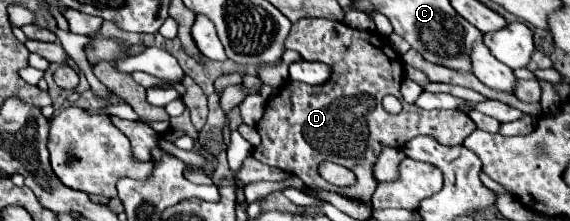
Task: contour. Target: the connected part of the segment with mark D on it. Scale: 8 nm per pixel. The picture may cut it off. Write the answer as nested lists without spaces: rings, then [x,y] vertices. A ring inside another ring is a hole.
[[[303,18],[291,26],[285,50],[295,50],[305,60],[325,62],[333,70],[333,78],[323,86],[289,80],[273,98],[269,98],[263,118],[255,124],[261,134],[261,144],[253,148],[253,158],[299,176],[307,186],[319,186],[371,204],[371,196],[377,188],[373,164],[385,146],[401,148],[415,136],[435,136],[441,144],[457,146],[477,128],[475,122],[459,110],[423,110],[403,102],[401,114],[387,114],[381,100],[391,92],[401,98],[399,86],[403,62],[389,46],[389,40],[377,32],[353,30],[343,22],[323,18]],[[375,42],[381,44],[381,48],[373,46]],[[321,162],[349,168],[357,178],[355,184],[347,188],[329,184],[319,174]]]

